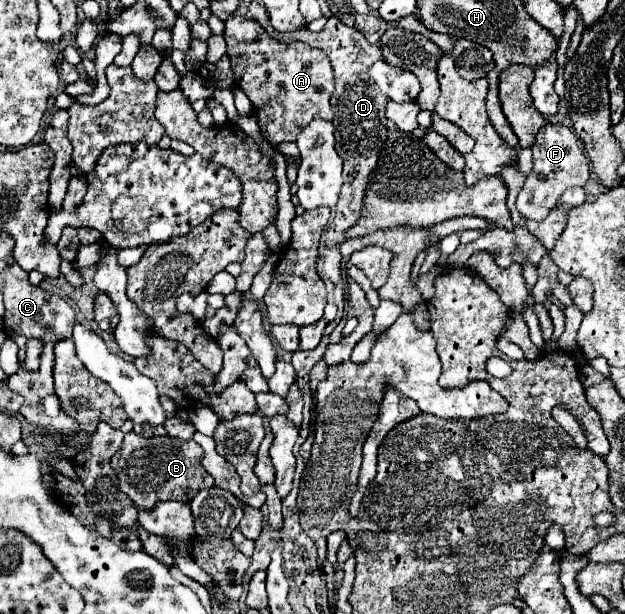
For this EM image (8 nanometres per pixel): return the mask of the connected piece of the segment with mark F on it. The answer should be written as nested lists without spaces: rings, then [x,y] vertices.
[[[547,125],[537,137],[533,151],[533,169],[525,179],[525,185],[517,197],[517,209],[525,219],[541,221],[545,219],[561,199],[561,195],[571,187],[583,187],[589,179],[589,161],[583,153],[581,141],[569,127],[563,125]]]

